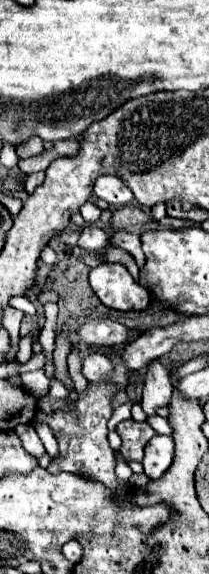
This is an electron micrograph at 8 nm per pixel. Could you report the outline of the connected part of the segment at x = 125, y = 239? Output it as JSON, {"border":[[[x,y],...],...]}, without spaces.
{"border":[[[118,231],[112,238],[114,245],[121,248],[132,255],[139,269],[145,264],[145,255],[141,248],[139,236],[125,231]]]}

